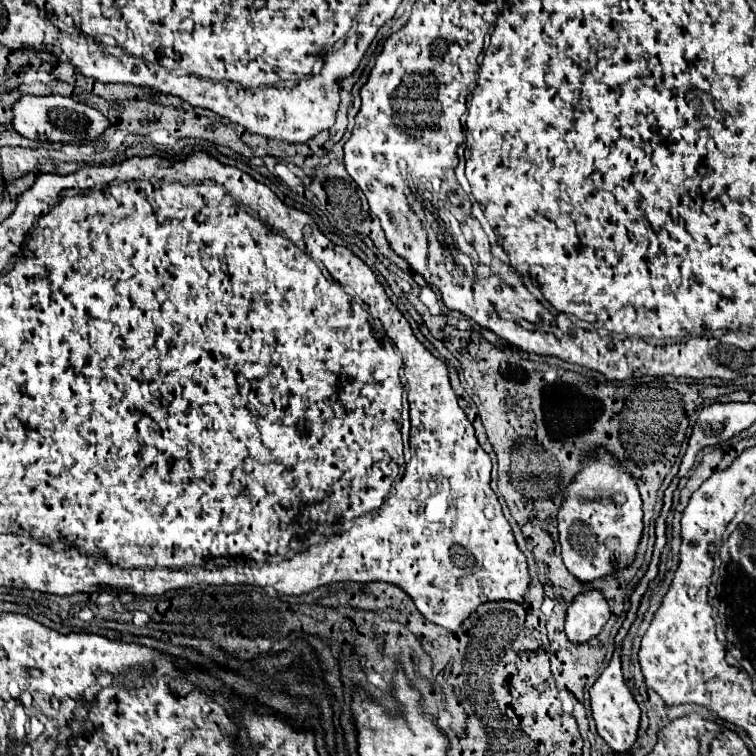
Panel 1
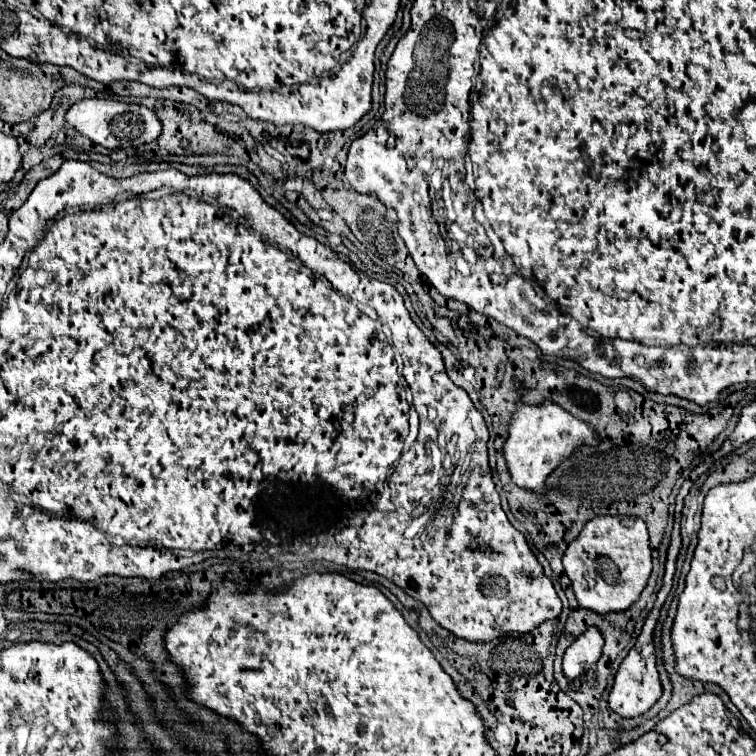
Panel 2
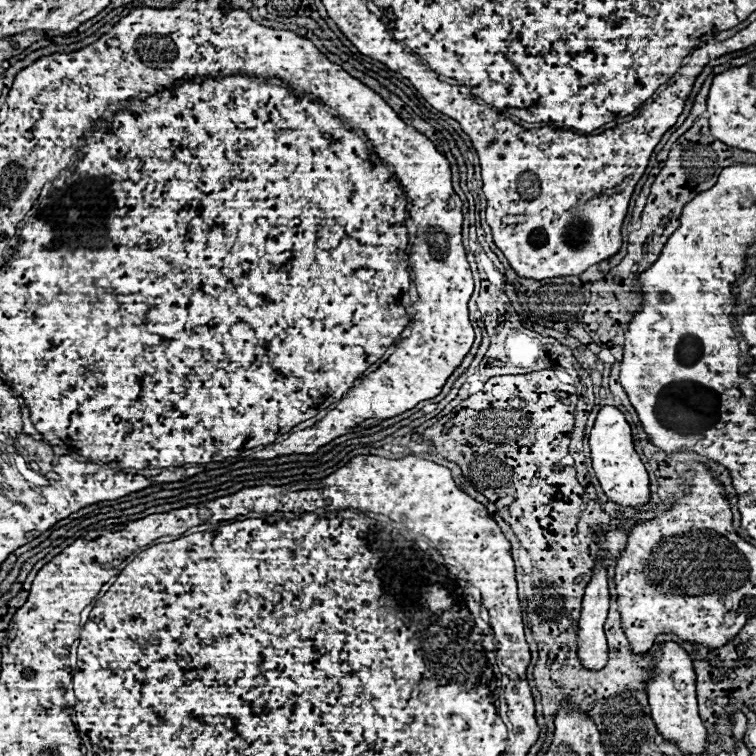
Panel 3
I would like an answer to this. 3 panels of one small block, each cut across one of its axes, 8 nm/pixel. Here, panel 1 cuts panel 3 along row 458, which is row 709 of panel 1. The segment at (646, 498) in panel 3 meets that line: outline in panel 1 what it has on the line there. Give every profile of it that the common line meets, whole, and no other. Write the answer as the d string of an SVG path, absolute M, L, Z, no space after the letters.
M618 644L616 652L614 652L614 656L610 660L610 664L602 672L602 676L596 680L596 684L590 688L592 716L596 720L598 734L608 742L608 746L614 752L626 752L636 742L636 734L638 734L638 726L640 726L640 708L638 708L638 702L632 696L630 688L624 682L620 656L622 656L622 646Z

